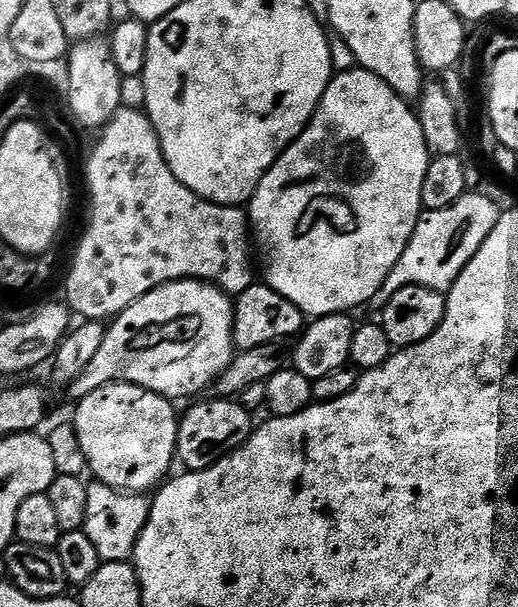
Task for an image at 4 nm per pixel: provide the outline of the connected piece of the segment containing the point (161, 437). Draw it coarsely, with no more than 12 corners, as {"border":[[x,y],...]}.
{"border":[[129,382],[75,403],[97,482],[144,494],[169,477],[178,410]]}

